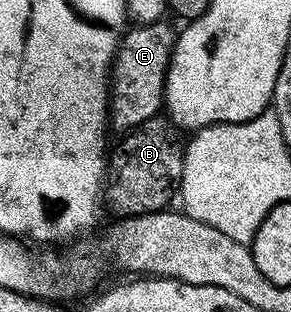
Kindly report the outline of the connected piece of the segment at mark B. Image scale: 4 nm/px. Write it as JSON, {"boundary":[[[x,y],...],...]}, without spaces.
{"boundary":[[[161,116],[153,117],[150,121],[145,121],[135,129],[129,130],[126,137],[118,146],[111,148],[108,153],[108,164],[106,166],[106,176],[102,187],[102,200],[105,208],[110,209],[119,218],[139,217],[149,213],[160,213],[167,208],[170,200],[175,200],[182,184],[182,158],[184,156],[183,146],[178,145],[179,134],[175,126],[169,120]]]}

